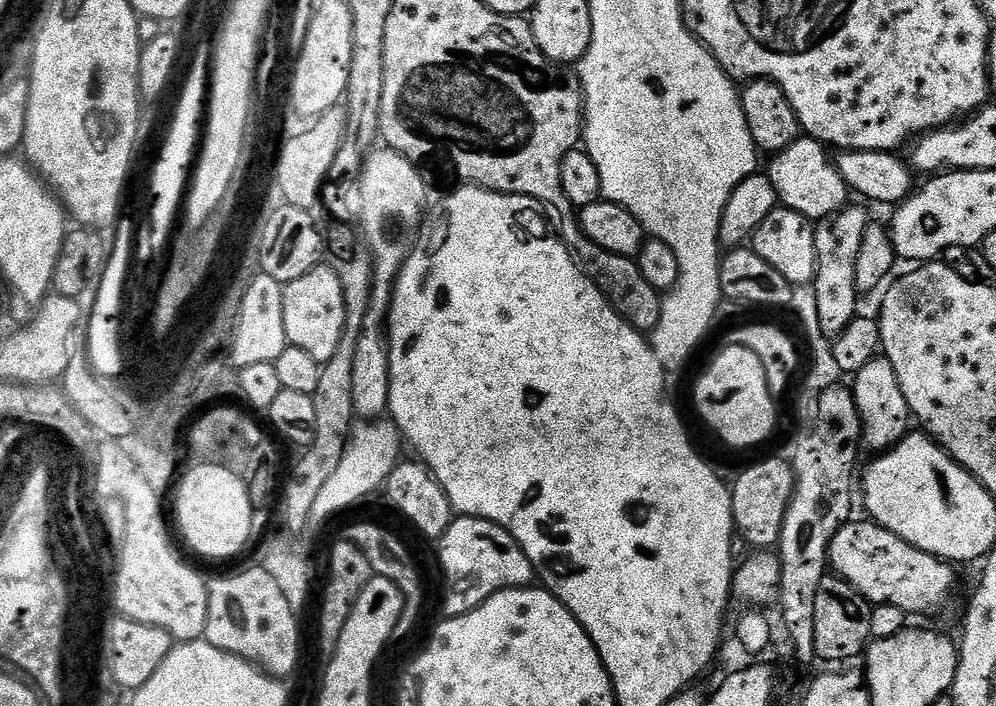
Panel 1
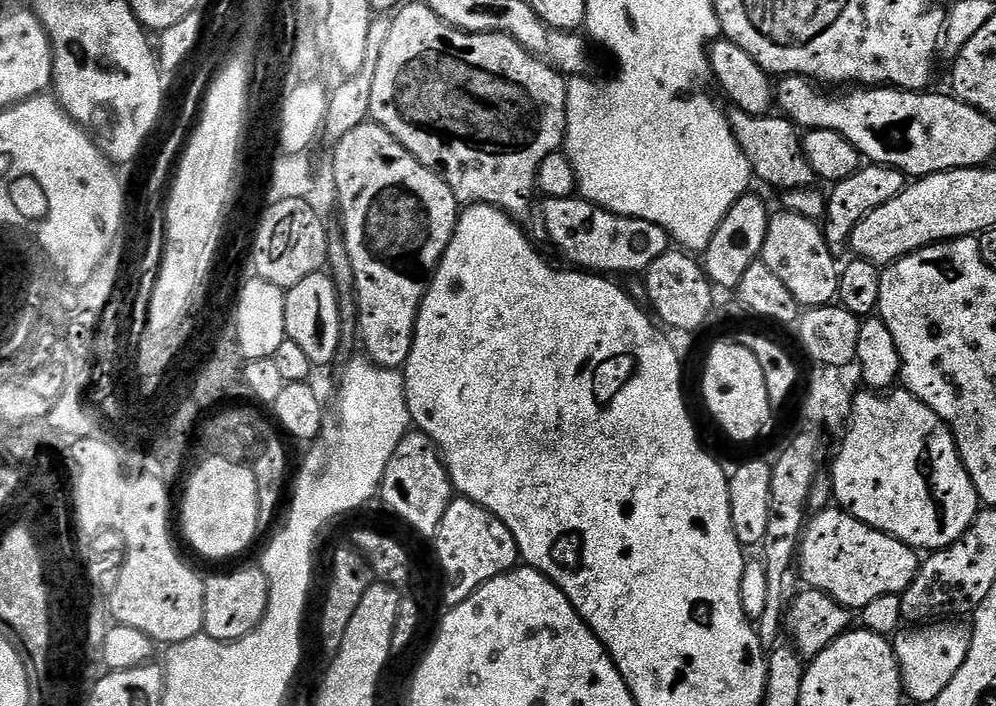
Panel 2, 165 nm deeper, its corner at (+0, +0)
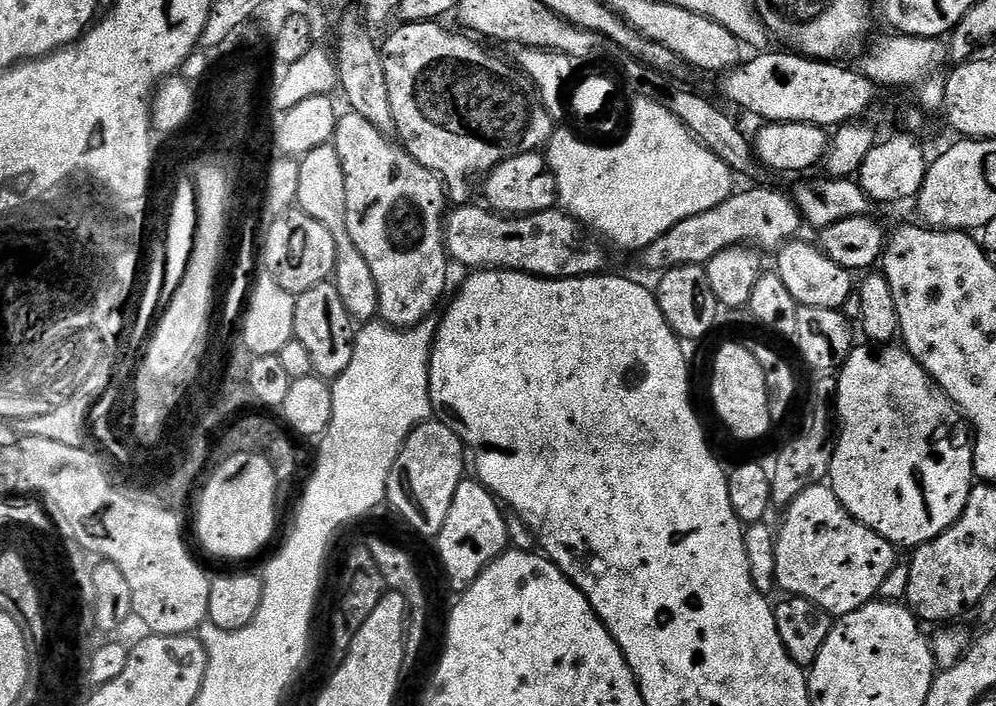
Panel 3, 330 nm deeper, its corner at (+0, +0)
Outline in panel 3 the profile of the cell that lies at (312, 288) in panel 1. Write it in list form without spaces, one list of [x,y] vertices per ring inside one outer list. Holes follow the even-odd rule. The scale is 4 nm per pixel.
[[[325,282],[305,288],[296,296],[294,310],[295,339],[310,353],[312,371],[315,375],[331,382],[350,366],[350,354],[354,354],[354,319],[347,312],[335,283]]]

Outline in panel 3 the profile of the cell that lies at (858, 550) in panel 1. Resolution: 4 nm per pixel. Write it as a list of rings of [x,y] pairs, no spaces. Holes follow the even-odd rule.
[[[827,483],[802,490],[783,513],[784,521],[776,532],[776,588],[789,597],[801,596],[814,602],[832,617],[839,618],[858,610],[863,604],[879,597],[882,581],[898,563],[897,549],[886,538],[858,522],[838,502],[834,490]]]

